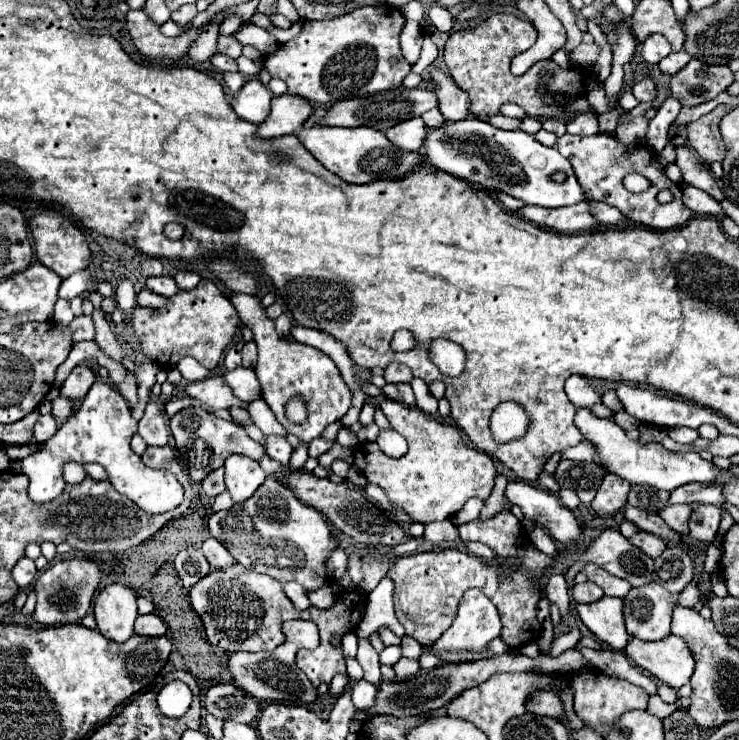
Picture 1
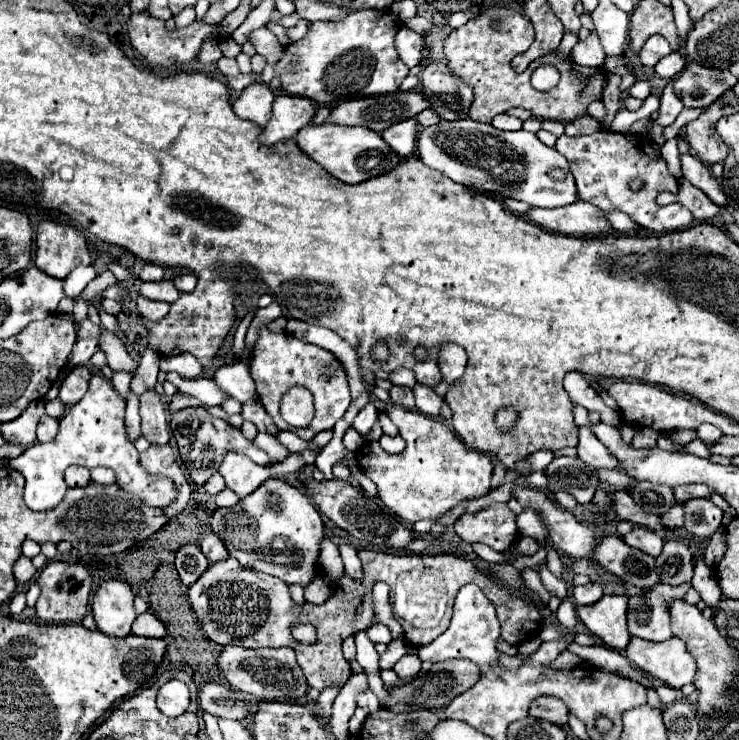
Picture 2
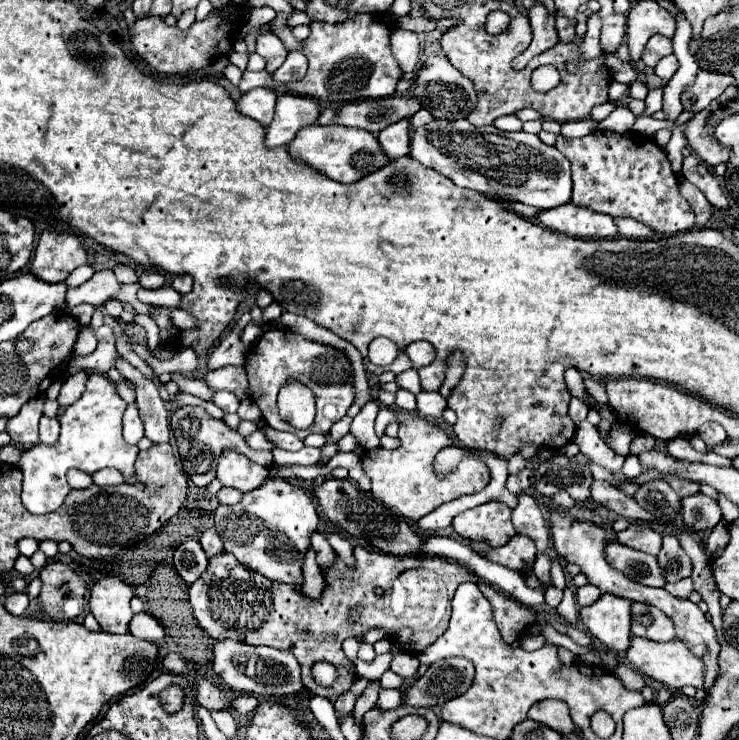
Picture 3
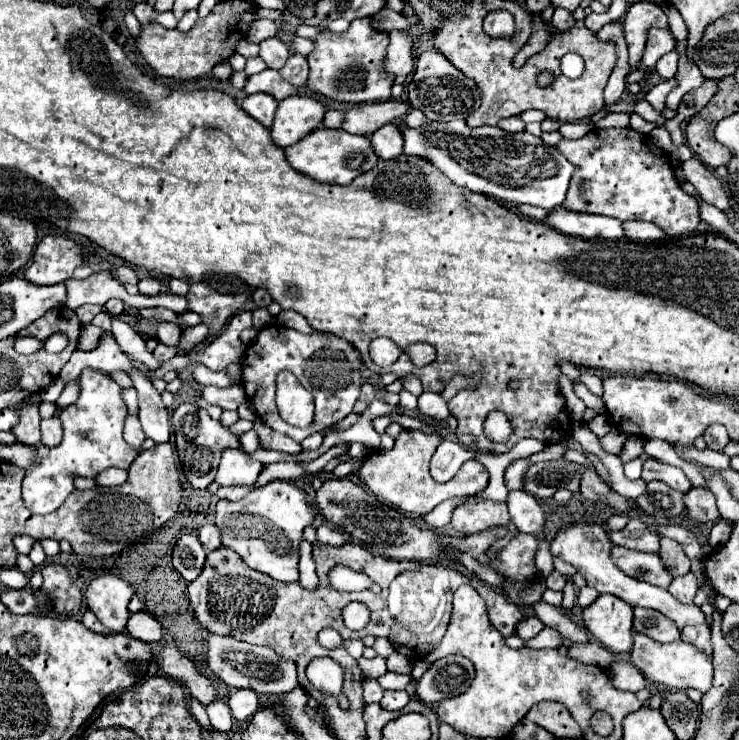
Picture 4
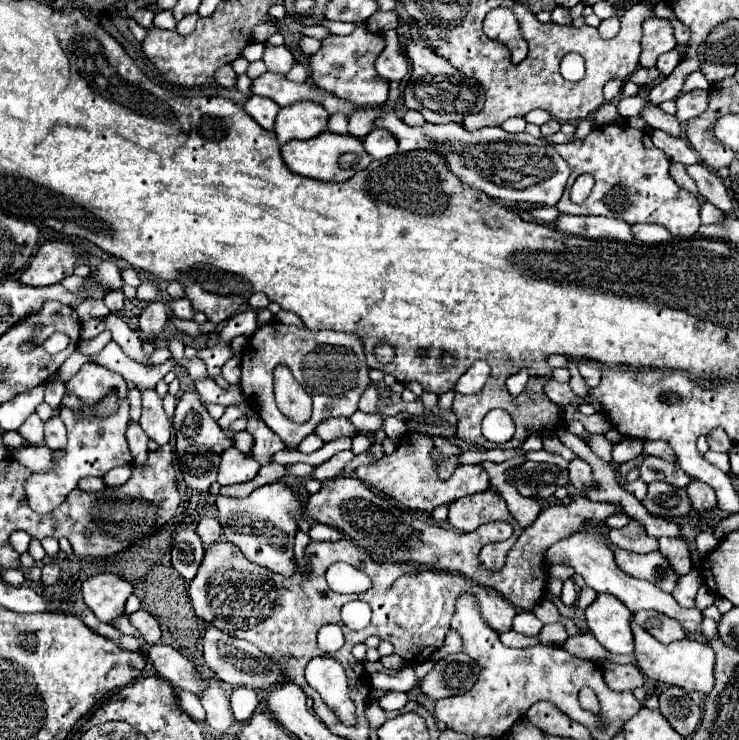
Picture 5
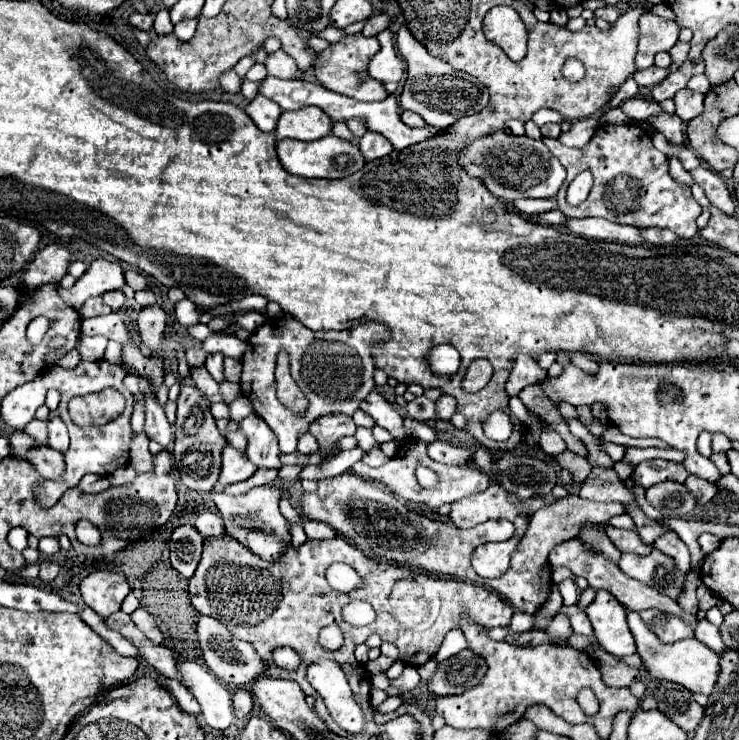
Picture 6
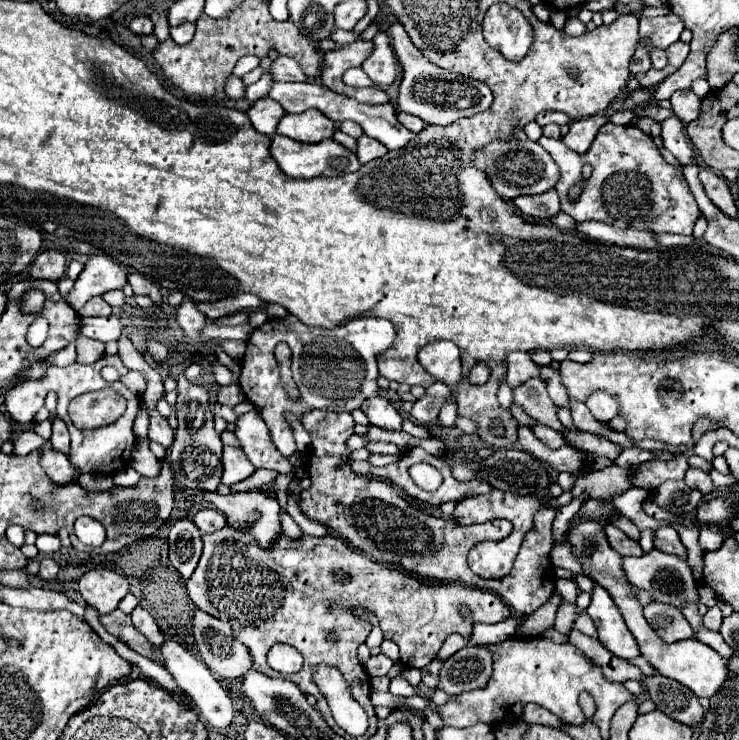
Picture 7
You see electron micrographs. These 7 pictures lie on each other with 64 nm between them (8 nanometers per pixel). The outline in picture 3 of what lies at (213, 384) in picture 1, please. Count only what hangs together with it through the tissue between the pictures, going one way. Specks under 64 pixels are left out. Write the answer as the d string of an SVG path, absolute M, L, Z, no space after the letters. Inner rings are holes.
M174 374L172 380L180 386L180 392L186 392L186 394L194 394L202 400L210 400L212 396L212 390L208 386L204 386L204 380L200 378L190 378L190 376L182 376L182 374Z

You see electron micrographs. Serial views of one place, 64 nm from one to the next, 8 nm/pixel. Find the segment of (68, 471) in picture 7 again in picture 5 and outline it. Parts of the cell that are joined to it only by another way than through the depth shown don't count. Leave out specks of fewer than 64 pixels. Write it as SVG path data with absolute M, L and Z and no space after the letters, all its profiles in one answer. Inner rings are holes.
M22 446L10 456L32 472L48 472L54 464L54 452L46 446Z

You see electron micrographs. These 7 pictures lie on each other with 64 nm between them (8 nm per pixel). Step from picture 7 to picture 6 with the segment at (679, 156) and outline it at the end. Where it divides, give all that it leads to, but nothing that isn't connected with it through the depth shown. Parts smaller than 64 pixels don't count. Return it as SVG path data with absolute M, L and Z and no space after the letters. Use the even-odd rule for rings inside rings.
M662 114L658 118L650 118L652 126L666 136L666 140L672 146L686 146L684 132L682 132L682 120L676 114Z

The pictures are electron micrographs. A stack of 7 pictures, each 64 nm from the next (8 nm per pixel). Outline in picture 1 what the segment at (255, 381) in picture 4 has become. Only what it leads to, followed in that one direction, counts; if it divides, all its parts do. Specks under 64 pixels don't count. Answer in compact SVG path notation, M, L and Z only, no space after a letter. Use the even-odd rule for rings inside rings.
M232 294L232 304L238 310L240 320L254 332L254 342L258 346L258 362L254 366L254 372L262 386L262 398L274 412L276 420L288 432L296 434L302 442L310 442L310 440L318 438L328 424L338 422L350 408L352 392L346 386L340 370L336 368L336 364L332 360L328 360L328 356L324 352L320 352L312 346L304 346L296 340L280 338L278 332L274 330L274 322L270 318L266 318L258 298L254 298L250 294ZM296 394L300 394L308 402L308 420L300 426L288 422L284 416L284 404Z

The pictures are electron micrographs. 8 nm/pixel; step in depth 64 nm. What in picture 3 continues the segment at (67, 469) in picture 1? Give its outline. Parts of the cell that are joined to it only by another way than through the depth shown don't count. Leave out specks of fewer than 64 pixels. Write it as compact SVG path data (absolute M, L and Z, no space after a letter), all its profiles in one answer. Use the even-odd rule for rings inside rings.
M72 468L72 472L68 472L68 484L76 490L76 488L88 488L88 486L92 486L94 482L92 482L92 478L90 478L88 474L76 472L76 470Z

